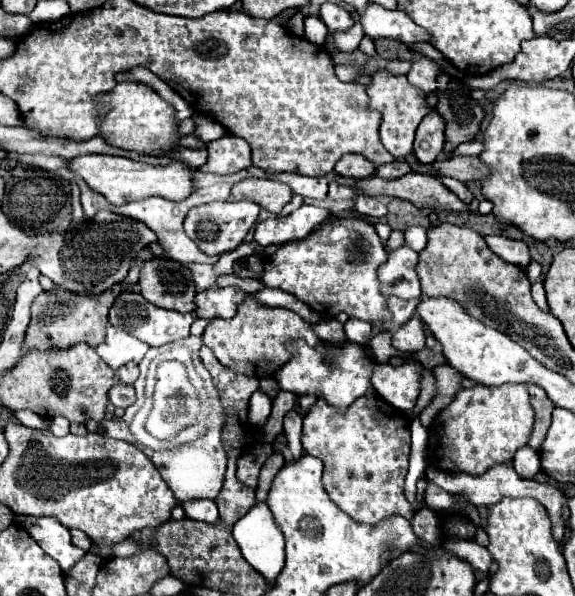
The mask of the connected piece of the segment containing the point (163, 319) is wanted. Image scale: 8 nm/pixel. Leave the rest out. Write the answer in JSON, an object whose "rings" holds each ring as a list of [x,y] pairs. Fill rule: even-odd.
{"rings":[[[122,292],[112,308],[110,308],[110,324],[118,330],[126,330],[128,334],[140,338],[142,342],[146,342],[148,346],[164,346],[168,342],[174,342],[174,340],[180,340],[180,338],[186,338],[190,334],[190,324],[194,322],[196,314],[194,312],[188,312],[188,314],[182,314],[182,312],[176,312],[176,310],[166,310],[166,308],[158,308],[154,304],[150,304],[148,300],[144,300],[144,296],[140,292]],[[126,322],[134,322],[134,326],[128,326],[128,328],[122,328]]]}

